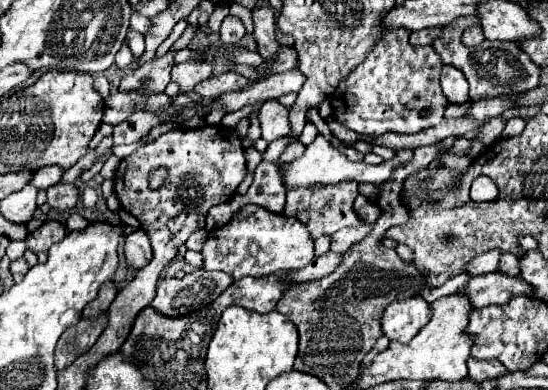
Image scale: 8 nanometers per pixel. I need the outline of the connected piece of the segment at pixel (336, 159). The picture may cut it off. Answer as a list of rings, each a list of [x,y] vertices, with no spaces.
[[[316,136],[316,140],[306,148],[306,152],[288,162],[286,166],[280,166],[280,178],[286,190],[290,188],[306,188],[306,186],[316,186],[316,184],[340,184],[344,180],[352,180],[352,182],[372,182],[372,184],[382,184],[384,180],[388,180],[388,176],[392,174],[392,170],[402,164],[408,162],[412,158],[412,150],[400,150],[396,152],[396,156],[384,164],[378,166],[368,166],[364,162],[350,162],[346,158],[346,154],[342,154],[338,148],[334,148],[324,136]]]

